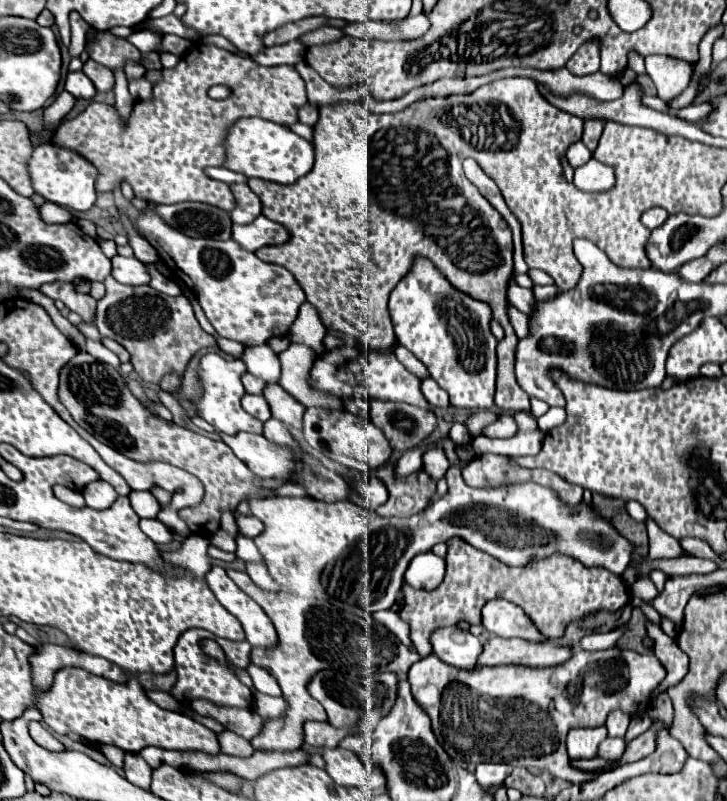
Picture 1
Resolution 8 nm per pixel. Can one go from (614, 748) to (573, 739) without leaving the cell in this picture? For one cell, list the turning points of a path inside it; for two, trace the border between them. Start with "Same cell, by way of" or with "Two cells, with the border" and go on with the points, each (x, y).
Two cells, with the border (597, 757), (599, 745), (608, 736)

